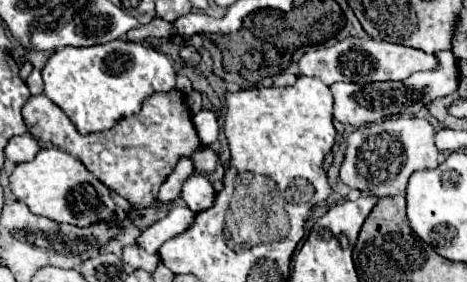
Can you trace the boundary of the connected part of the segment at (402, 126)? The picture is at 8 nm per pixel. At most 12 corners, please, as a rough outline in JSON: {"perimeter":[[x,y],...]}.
{"perimeter":[[423,118],[369,124],[347,138],[341,180],[377,198],[405,194],[439,164]]}

